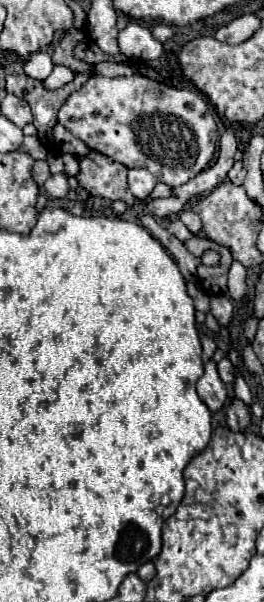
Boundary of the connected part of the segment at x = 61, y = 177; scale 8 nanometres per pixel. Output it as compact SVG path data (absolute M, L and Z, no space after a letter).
M55 173L51 175L47 181L45 181L45 191L51 195L51 197L65 197L69 193L69 183L67 183L67 175L65 173Z

